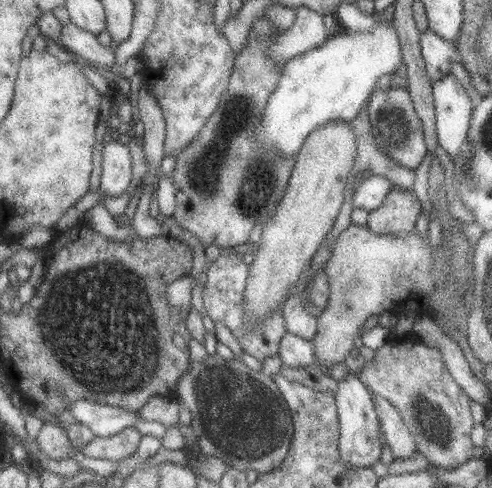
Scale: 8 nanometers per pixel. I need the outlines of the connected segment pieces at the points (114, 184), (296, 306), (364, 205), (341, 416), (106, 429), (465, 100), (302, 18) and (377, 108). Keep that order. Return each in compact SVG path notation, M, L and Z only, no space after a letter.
M105 143L102 151L102 175L99 190L115 197L132 190L131 156L128 145Z
M300 294L289 297L283 306L283 319L286 333L305 339L315 335L317 318L304 309Z
M370 176L367 179L361 179L354 186L353 208L361 208L365 211L372 211L384 202L385 196L393 190L395 186L384 177Z
M349 371L347 377L337 380L338 386L335 395L337 417L339 420L340 436L338 451L350 469L372 468L372 465L380 461L383 448L378 442L379 420L375 406L367 386L357 377L356 373Z
M82 399L68 403L68 406L76 421L90 429L96 437L112 437L123 429L134 427L139 418L144 423L139 411L132 412L114 405Z
M452 74L432 86L438 144L452 158L467 140L474 102Z
M298 6L296 22L282 31L276 44L269 48L269 60L283 66L295 56L308 52L336 35L330 35L324 26L323 17L313 10Z
M398 87L388 91L388 100L368 100L367 104L371 131L374 133L376 148L400 166L416 169L427 154L424 131L417 117L409 92Z

